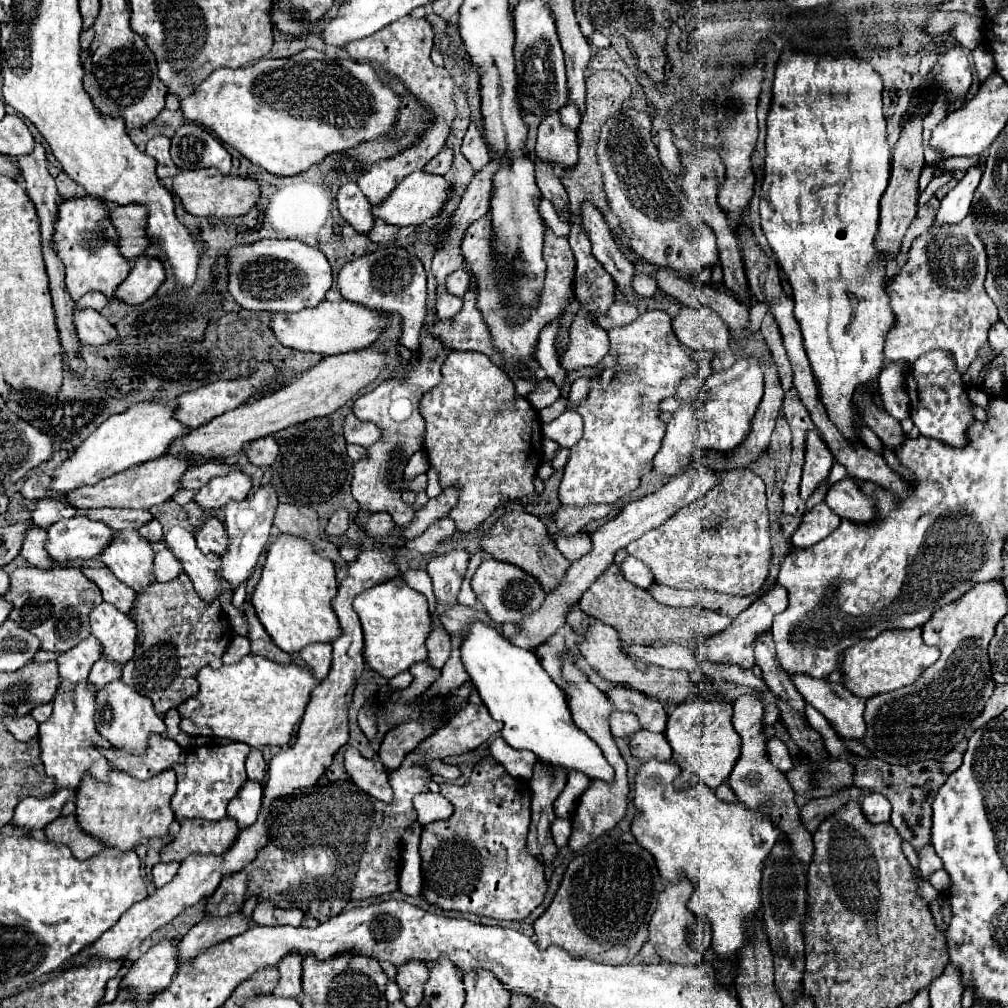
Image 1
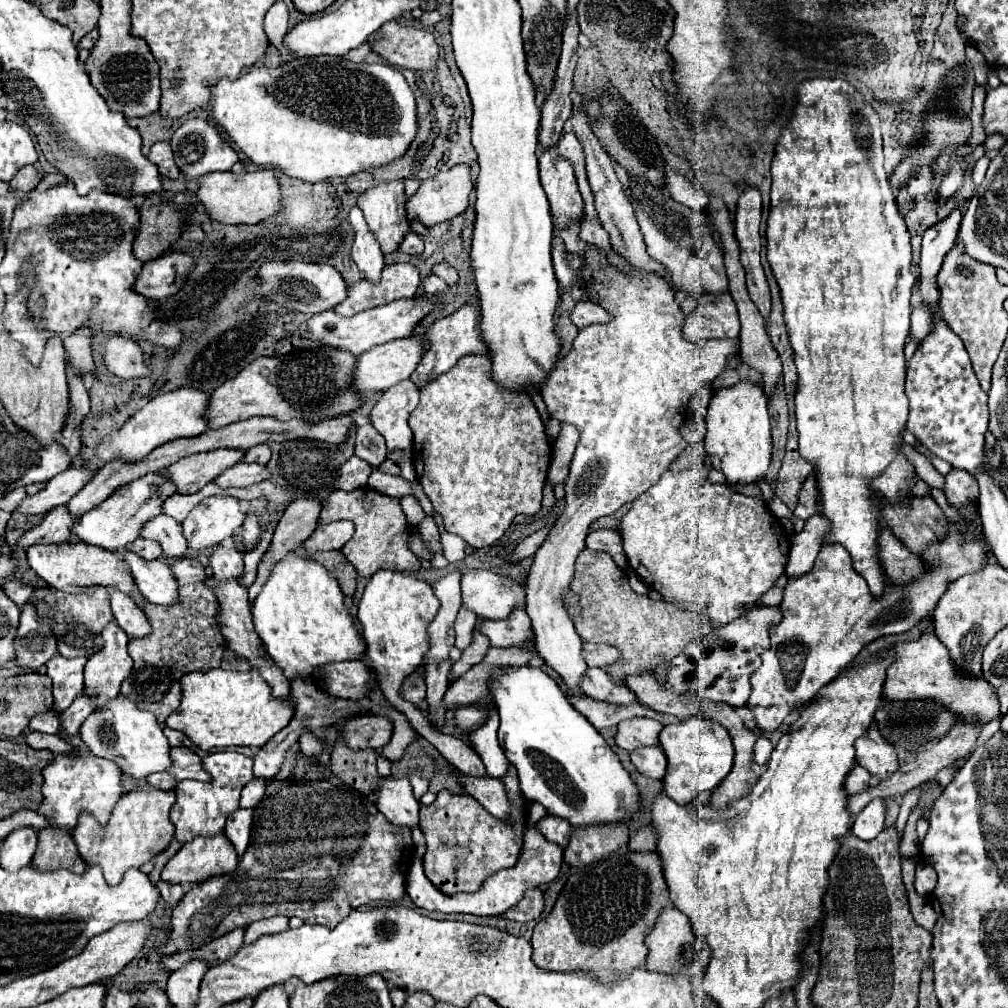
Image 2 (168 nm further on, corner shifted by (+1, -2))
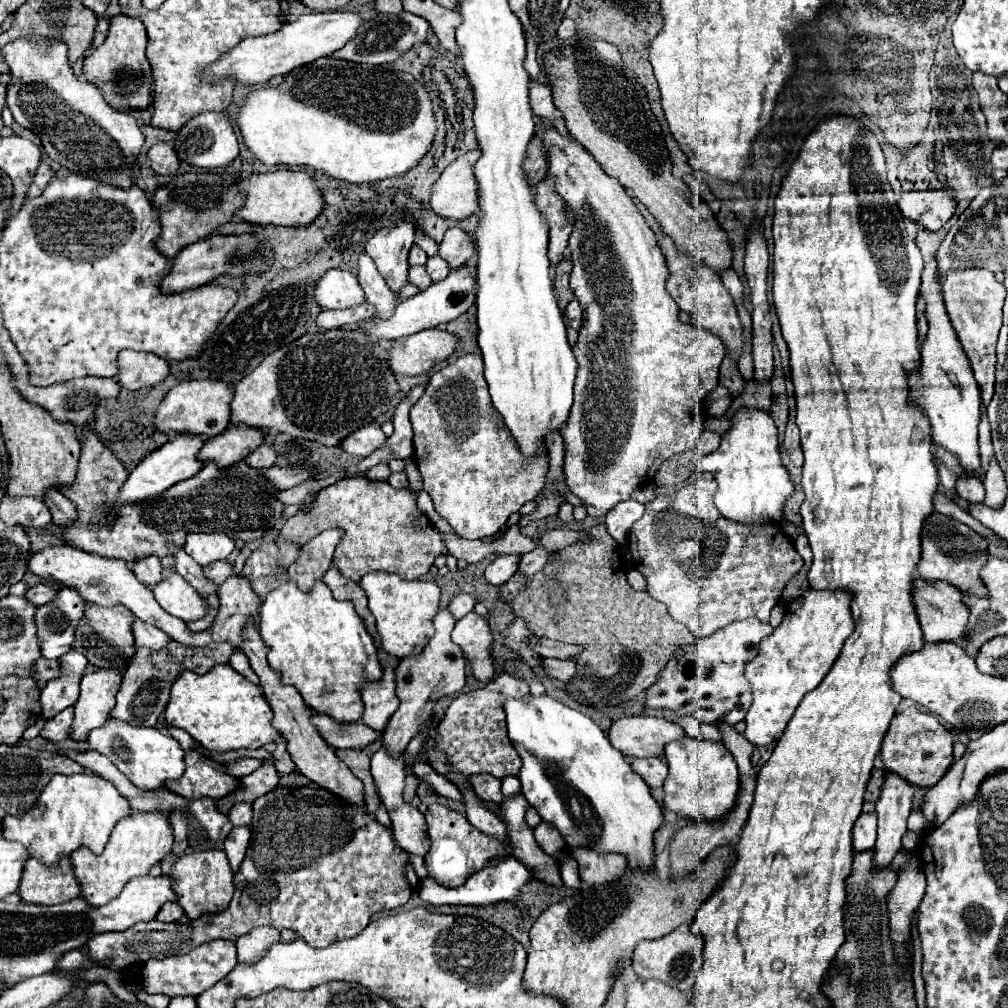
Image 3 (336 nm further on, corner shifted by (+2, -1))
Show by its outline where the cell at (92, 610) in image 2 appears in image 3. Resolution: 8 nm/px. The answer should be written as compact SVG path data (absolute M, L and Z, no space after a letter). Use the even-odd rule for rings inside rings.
M89 604L83 620L79 622L75 642L73 642L73 650L83 652L87 656L87 660L97 668L109 668L109 670L125 672L131 658L137 652L135 638L131 632L133 622L135 622L135 616L131 612L127 612L127 608L123 608L123 606L105 608L105 606ZM121 644L123 644L123 650L121 650Z

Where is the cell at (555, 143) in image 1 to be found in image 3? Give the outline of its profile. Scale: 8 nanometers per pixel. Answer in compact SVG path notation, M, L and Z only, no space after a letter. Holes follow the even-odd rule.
M547 176L543 182L537 184L537 206L543 212L543 218L547 220L549 226L549 262L551 266L559 264L563 258L563 252L567 248L567 240L573 228L573 220L571 220L571 210L563 204L563 200L559 200L559 194L553 192L553 180L551 176Z

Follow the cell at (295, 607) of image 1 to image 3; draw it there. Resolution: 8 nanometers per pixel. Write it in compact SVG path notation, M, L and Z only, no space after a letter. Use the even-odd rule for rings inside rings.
M319 580L311 592L301 592L295 582L287 582L283 588L271 592L261 606L259 632L263 642L269 646L269 666L281 676L283 684L295 686L303 696L307 708L319 714L331 716L335 722L351 724L359 722L363 716L363 686L373 680L381 680L383 668L377 658L377 646L369 632L365 630L361 618L357 616L351 602L339 602L333 598L331 590Z

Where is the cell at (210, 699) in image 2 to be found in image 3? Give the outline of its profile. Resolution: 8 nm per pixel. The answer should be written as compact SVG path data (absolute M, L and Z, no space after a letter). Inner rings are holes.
M215 666L203 676L189 670L183 672L173 682L171 698L165 708L165 720L175 728L189 732L209 752L261 748L281 738L271 724L273 710L261 690L249 680L243 680L231 666Z

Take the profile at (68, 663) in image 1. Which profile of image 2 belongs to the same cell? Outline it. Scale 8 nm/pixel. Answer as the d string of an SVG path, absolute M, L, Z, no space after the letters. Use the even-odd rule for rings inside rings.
M52 657L46 663L46 673L52 679L52 693L54 693L54 709L58 713L66 711L70 703L84 691L84 657L66 659L66 657Z

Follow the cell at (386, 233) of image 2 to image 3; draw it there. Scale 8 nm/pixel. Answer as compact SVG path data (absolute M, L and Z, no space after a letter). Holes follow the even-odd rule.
M399 222L393 228L379 230L365 246L365 254L375 260L375 266L383 280L399 292L407 284L407 256L413 246L415 230L407 222Z

